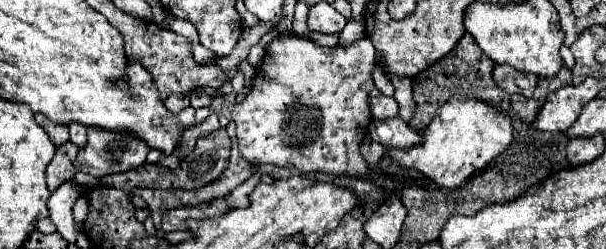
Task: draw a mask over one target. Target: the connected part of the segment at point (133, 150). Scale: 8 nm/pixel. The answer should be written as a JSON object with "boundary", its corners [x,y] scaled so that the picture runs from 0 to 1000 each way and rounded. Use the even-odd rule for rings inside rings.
{"boundary":[[[150,514],[144,530],[147,562],[140,602],[134,594],[124,643],[124,675],[130,691],[150,707],[177,707],[219,683],[239,651],[246,610],[239,570],[229,570],[216,538],[177,530],[167,514]]]}

